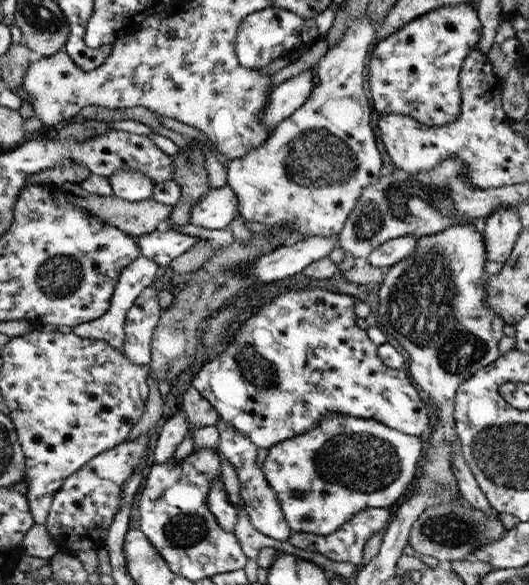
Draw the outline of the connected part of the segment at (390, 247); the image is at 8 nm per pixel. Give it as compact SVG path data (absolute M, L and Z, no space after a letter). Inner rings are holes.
M398 236L396 239L390 239L387 243L376 247L365 263L387 270L392 265L398 265L402 259L410 257L416 252L416 249L417 241L415 236Z

